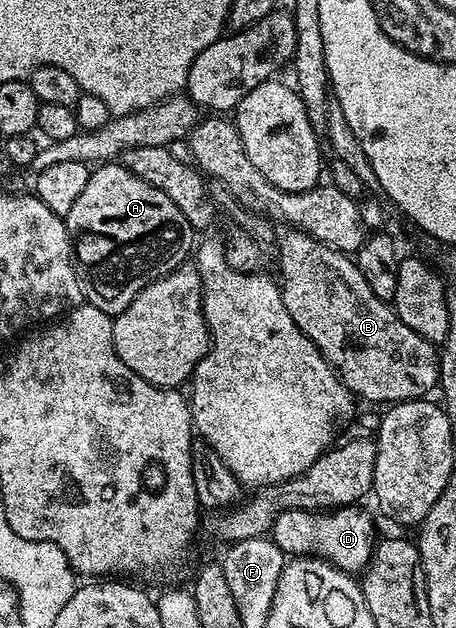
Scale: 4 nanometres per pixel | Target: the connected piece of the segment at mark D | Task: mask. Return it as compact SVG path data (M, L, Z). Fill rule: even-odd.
M360 505L342 506L328 512L287 510L273 519L271 537L286 556L324 558L345 574L360 575L373 554L373 522Z

